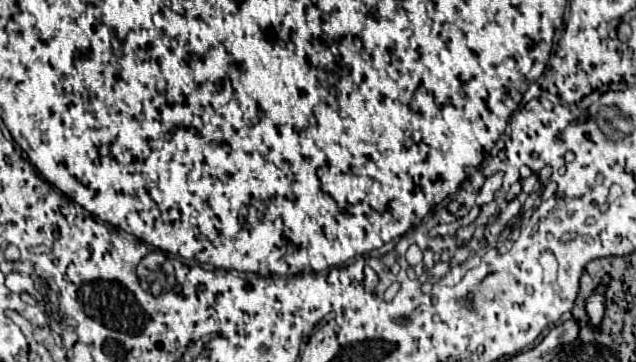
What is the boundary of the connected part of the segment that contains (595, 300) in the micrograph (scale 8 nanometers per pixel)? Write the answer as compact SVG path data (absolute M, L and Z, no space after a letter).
M596 294L592 296L588 302L586 302L586 312L588 312L588 318L594 326L598 326L602 322L602 312L604 312L604 296Z

